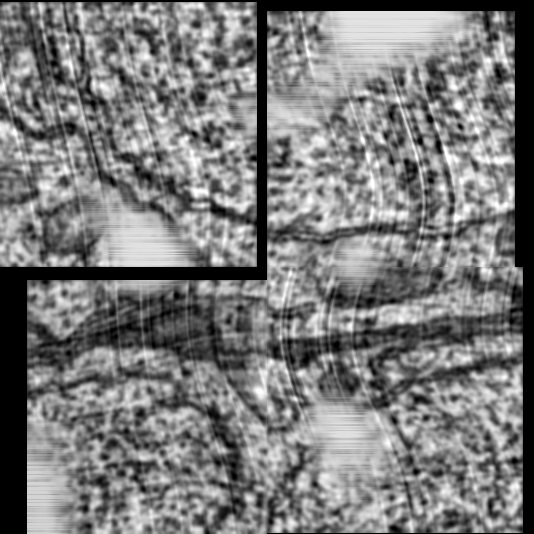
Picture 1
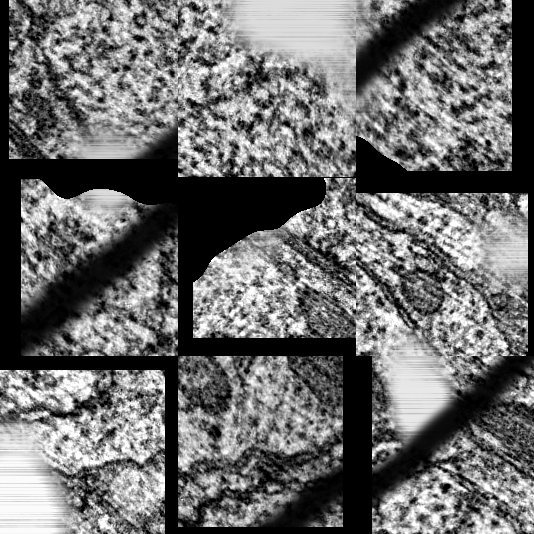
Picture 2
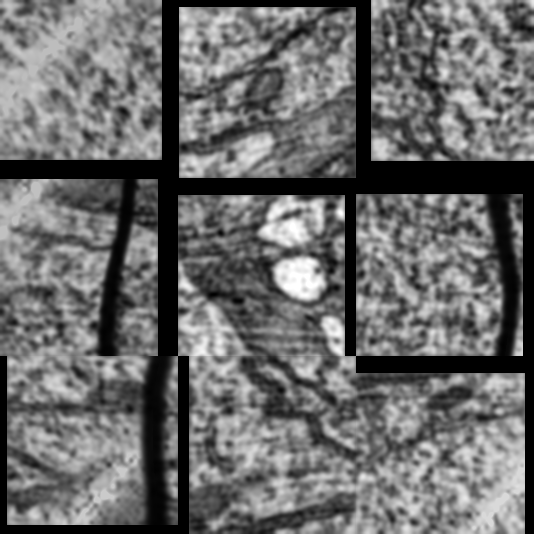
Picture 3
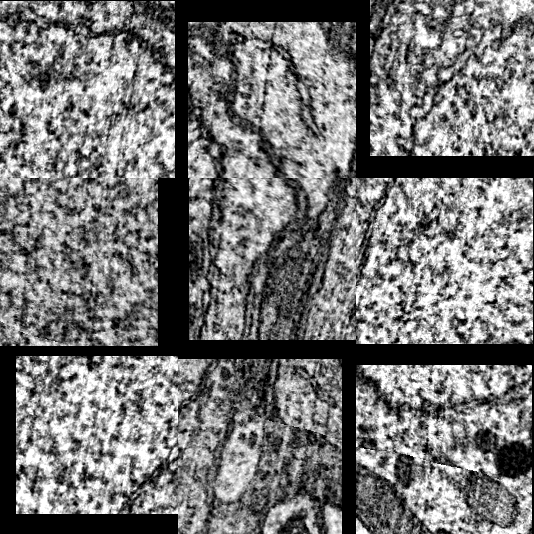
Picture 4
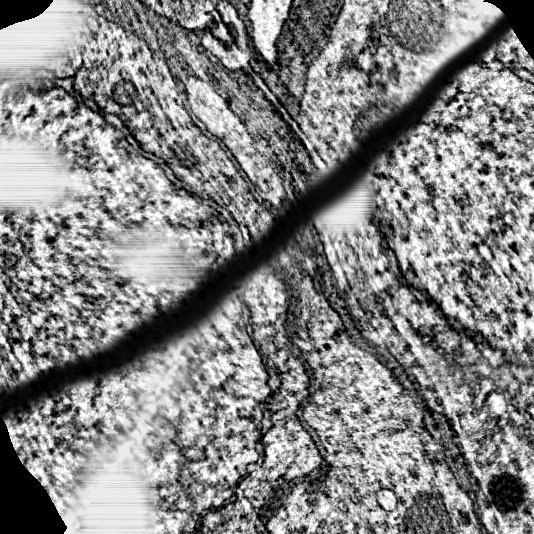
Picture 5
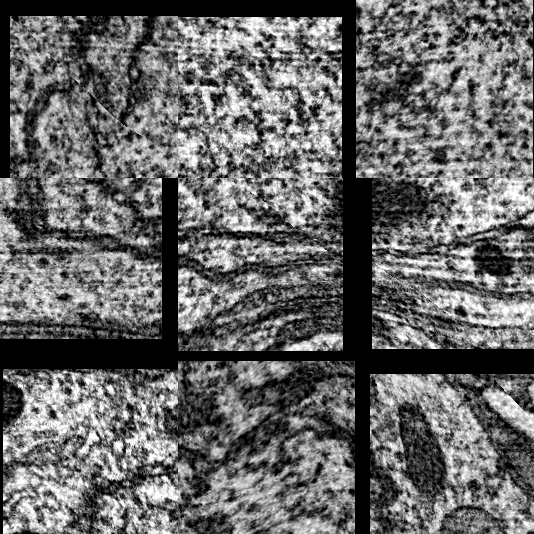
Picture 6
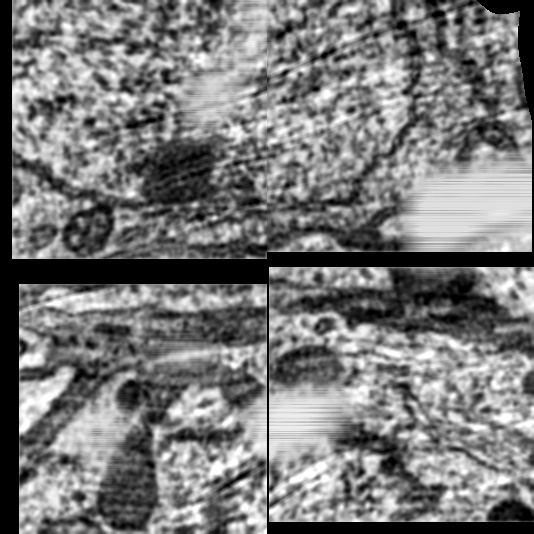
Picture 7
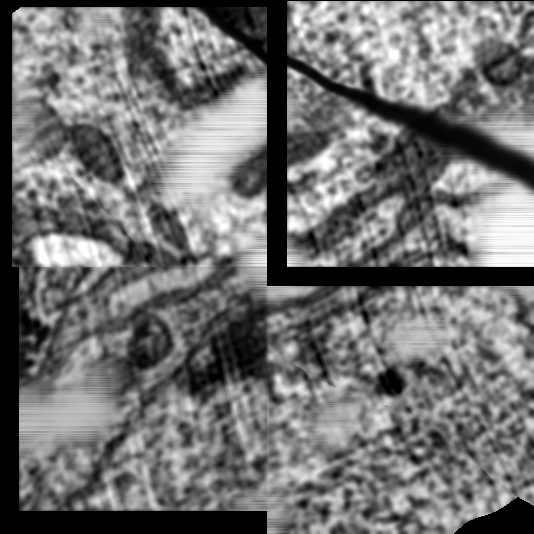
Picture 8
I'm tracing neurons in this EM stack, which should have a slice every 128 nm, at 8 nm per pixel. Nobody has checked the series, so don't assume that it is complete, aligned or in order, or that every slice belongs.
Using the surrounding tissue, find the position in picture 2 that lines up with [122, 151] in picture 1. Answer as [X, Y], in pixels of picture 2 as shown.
[231, 498]

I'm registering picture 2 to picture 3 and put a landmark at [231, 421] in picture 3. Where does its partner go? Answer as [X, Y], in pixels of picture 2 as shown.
[255, 394]

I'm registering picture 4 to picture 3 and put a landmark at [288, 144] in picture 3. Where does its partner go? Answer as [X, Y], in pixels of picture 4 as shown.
[232, 520]

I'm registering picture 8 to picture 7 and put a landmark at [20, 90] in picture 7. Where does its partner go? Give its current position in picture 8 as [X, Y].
[136, 497]

